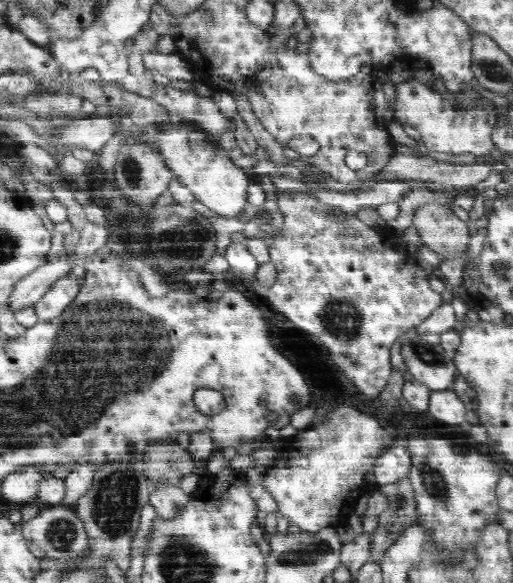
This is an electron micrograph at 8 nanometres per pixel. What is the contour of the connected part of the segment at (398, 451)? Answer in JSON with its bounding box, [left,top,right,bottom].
[376,444,412,486]

